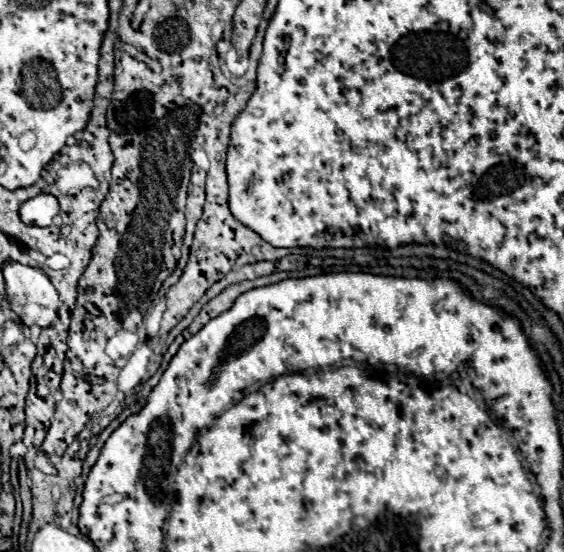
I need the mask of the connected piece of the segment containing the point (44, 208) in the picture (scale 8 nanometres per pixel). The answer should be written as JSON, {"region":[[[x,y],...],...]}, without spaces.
{"region":[[[42,193],[42,195],[36,195],[36,197],[28,199],[20,207],[20,219],[28,225],[48,227],[48,225],[52,225],[58,211],[60,211],[60,207],[58,207],[56,197],[48,195],[48,193]]]}

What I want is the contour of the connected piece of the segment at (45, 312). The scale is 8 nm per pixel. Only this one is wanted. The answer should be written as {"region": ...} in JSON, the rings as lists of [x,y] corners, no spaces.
{"region":[[[6,263],[4,265],[4,279],[6,279],[6,293],[12,309],[22,319],[24,325],[32,327],[38,325],[42,329],[52,327],[58,323],[58,291],[50,283],[50,279],[34,267],[26,267],[20,263]]]}

